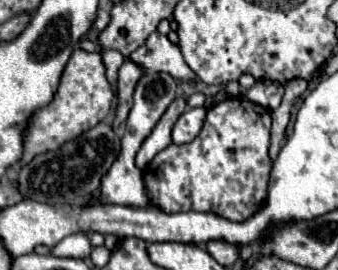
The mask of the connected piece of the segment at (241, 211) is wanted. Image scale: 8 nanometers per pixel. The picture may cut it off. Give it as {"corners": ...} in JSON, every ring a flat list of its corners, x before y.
{"corners":[[225,98,213,104,207,110,201,134,193,142,167,146,143,170,145,186,153,204,167,214,197,210,197,212,213,212,231,222,243,222,251,218,255,212,263,208,267,198,267,182,271,172,271,160,267,154,269,128,271,128,269,110,249,102,247,98]]}

